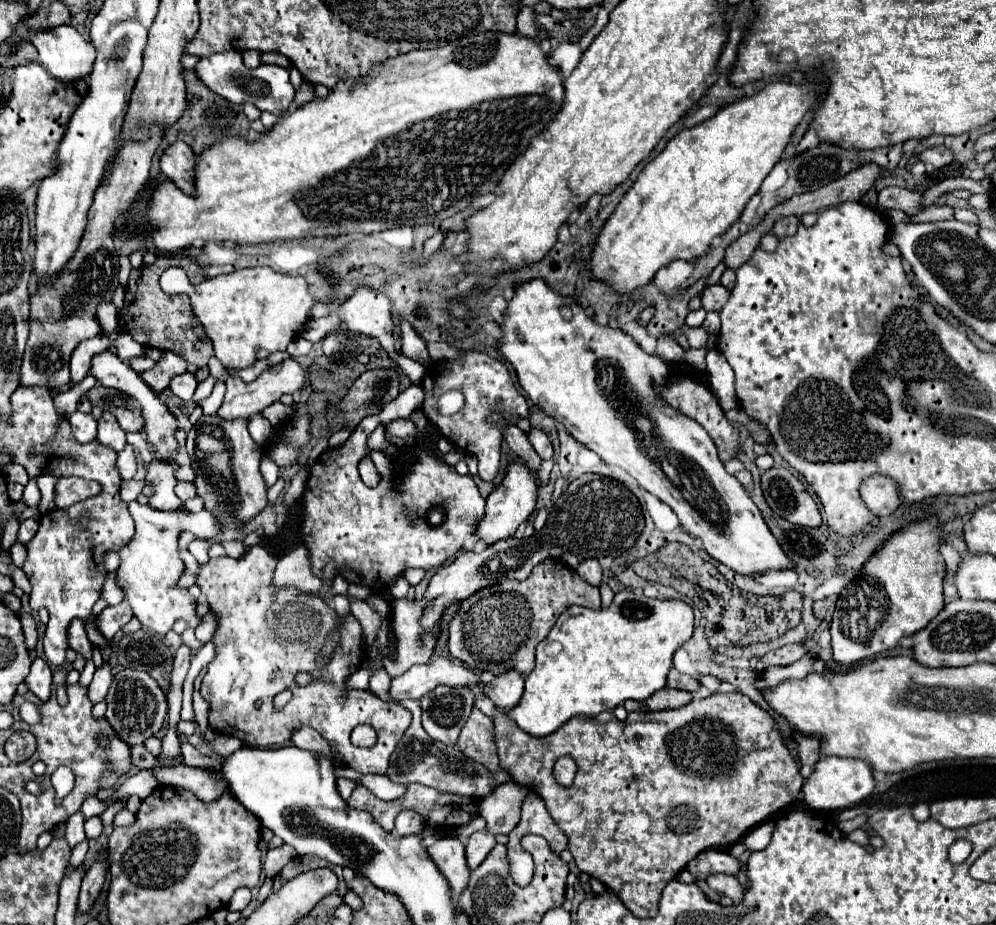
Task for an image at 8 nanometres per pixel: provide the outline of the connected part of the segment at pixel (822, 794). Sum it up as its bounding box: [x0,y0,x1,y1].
[802,756,876,812]

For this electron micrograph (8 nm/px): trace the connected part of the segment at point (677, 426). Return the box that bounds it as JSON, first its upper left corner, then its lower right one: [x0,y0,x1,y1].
[496,278,794,578]

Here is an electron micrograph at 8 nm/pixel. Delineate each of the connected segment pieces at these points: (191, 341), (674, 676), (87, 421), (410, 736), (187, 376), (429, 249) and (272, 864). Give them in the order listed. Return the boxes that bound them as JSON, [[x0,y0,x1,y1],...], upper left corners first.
[[122,258,212,368],[668,668,700,692],[68,412,96,444],[370,670,498,798],[170,372,196,402],[422,232,447,260],[264,844,296,878]]

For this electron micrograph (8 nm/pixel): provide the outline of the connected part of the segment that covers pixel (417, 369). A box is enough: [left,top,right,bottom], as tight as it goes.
[300,286,426,384]

